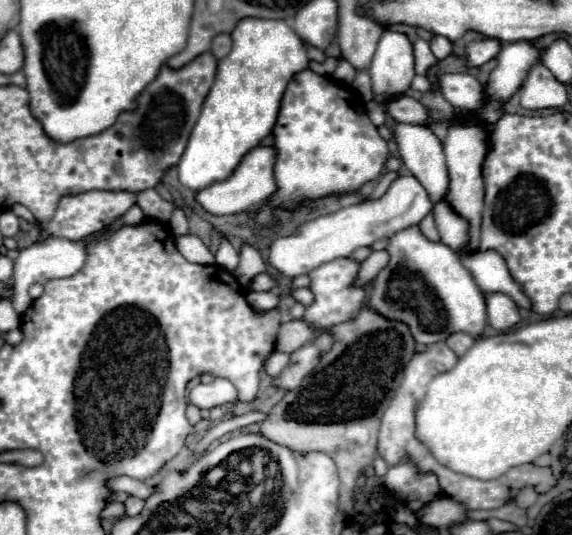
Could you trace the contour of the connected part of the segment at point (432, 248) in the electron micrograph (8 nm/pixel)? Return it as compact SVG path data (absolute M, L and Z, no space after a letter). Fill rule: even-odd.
M418 226L396 232L386 250L390 252L390 264L372 280L368 296L372 310L408 324L418 344L434 344L456 332L482 336L486 326L484 294L454 250L442 242L430 242Z

